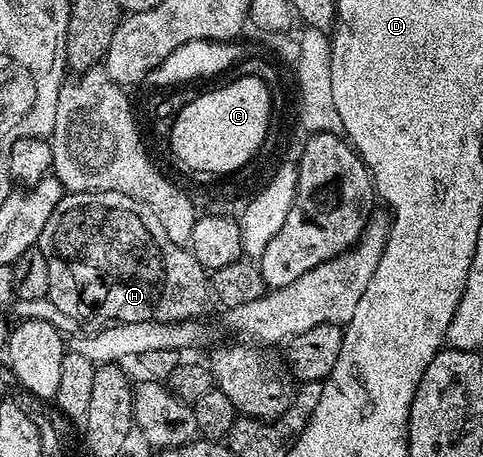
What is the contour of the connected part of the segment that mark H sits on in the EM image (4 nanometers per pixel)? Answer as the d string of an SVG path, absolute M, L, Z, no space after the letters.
M117 191L65 193L58 205L54 205L54 213L50 213L50 221L46 221L42 229L38 246L42 257L46 257L46 269L50 269L47 299L76 320L179 323L199 320L199 315L208 307L209 272L192 256L187 246L166 237L166 229L162 229L162 221L158 221L158 213L154 213L148 203L134 197L126 197Z

